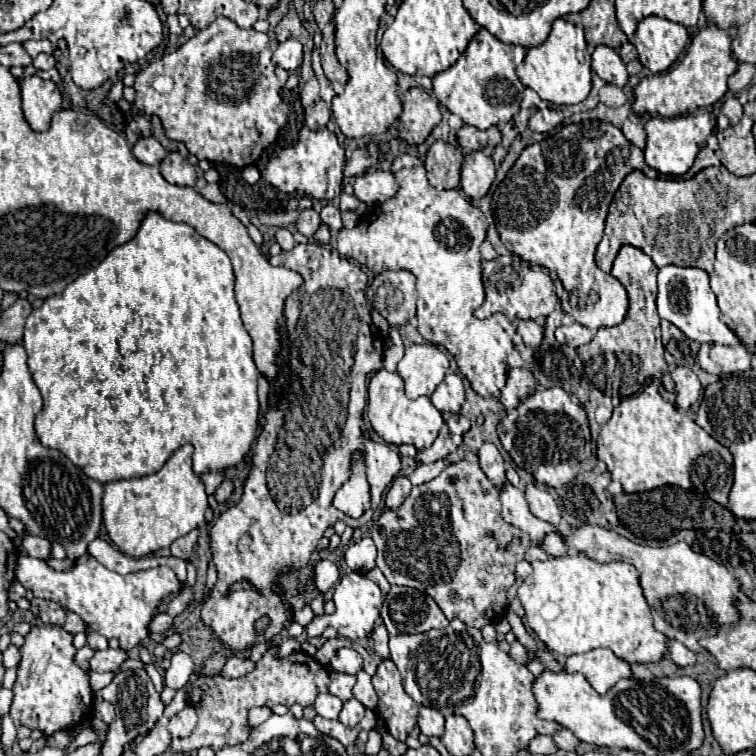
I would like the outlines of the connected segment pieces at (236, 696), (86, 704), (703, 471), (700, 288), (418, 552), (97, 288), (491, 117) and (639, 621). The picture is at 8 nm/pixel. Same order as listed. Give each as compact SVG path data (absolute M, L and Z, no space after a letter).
M278 647L268 651L258 663L256 669L244 677L238 679L224 679L220 677L220 669L224 667L226 657L216 653L212 655L204 667L200 669L200 679L194 683L192 695L190 695L190 705L198 713L198 725L194 733L186 739L182 739L182 753L196 751L200 747L212 747L214 751L222 749L224 745L238 745L244 743L250 735L250 725L248 725L248 711L252 707L274 707L278 703L290 707L294 703L302 707L310 707L316 699L318 693L324 693L330 683L328 671L310 655L298 653L296 657L288 659L276 659Z
M34 625L20 647L22 661L18 665L18 679L14 683L14 701L10 707L10 717L14 725L38 729L42 733L54 733L58 729L76 729L78 725L90 721L92 717L92 689L88 683L88 673L74 663L72 635L62 627Z
M650 383L638 395L623 398L626 399L622 399L620 405L614 409L610 421L606 425L602 425L602 431L596 441L597 458L606 463L612 479L618 479L626 493L652 491L660 485L676 485L682 489L694 487L694 491L708 495L710 499L714 499L720 505L726 505L728 493L732 487L732 477L734 477L730 451L726 447L722 447L716 439L712 439L700 425L694 423L696 413L691 411L692 405L688 411L682 411L676 405L676 398L674 403L664 401L654 383Z
M666 265L658 271L658 295L656 307L660 319L676 325L688 339L698 343L720 343L720 345L738 345L738 337L728 329L726 323L720 321L720 309L716 303L716 295L710 289L708 273L696 267L678 267Z
M462 459L462 461L458 461L458 463L446 465L444 471L442 471L438 477L434 477L432 481L428 481L428 483L424 483L424 485L414 487L412 493L406 497L406 501L402 503L400 509L396 509L396 511L386 509L386 511L380 515L380 519L378 519L376 525L372 527L372 539L374 539L376 547L378 547L376 567L384 573L384 577L388 579L390 585L404 585L404 587L412 587L412 589L418 589L418 591L428 593L428 595L438 603L438 607L444 611L444 615L446 615L448 621L460 619L460 621L464 621L466 625L476 627L476 629L482 629L484 625L490 625L490 623L500 621L500 617L502 617L502 613L504 613L504 609L506 609L506 591L508 591L508 587L510 587L510 585L514 583L514 579L516 579L516 575L514 575L514 565L524 559L524 553L526 553L526 549L532 545L532 541L530 541L530 537L528 537L526 533L514 529L510 523L506 523L506 521L502 519L502 515L500 515L502 507L500 507L498 495L500 495L500 491L494 487L494 483L490 483L490 479L486 479L486 475L484 475L484 471L480 469L480 465L478 465L476 459L474 459L474 461Z
M148 213L134 239L116 247L112 253L108 253L108 257L96 269L78 277L62 291L62 295L48 297L40 309L30 313L30 317L26 319L22 345L28 355L28 369L32 373L32 379L38 385L42 399L44 399L44 409L36 417L36 437L40 439L40 443L44 447L62 451L90 479L100 481L102 485L110 483L110 481L134 479L134 477L144 477L144 475L156 473L166 463L166 459L178 447L182 447L186 443L194 445L192 469L198 475L208 473L208 471L226 471L226 469L242 463L242 459L250 451L250 445L256 439L258 369L252 359L252 339L242 325L240 307L234 297L232 263L218 245L214 245L212 241L198 235L186 223L174 223L174 221L164 219L158 213Z
M480 29L462 57L450 69L432 79L440 105L458 115L464 123L478 129L488 129L500 121L510 121L520 111L524 85L516 75L516 67L523 61L526 51L520 45L502 43L486 29Z
M578 553L574 557L550 557L548 561L534 561L532 569L532 575L526 577L524 585L518 589L518 597L526 609L526 621L530 629L540 641L546 643L552 653L574 655L592 651L596 647L608 647L616 657L630 665L662 661L664 653L668 651L668 637L654 629L650 607L640 587L640 575L632 565L620 561L602 565Z

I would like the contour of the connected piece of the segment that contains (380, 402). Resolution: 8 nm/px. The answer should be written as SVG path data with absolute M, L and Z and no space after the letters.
M380 369L372 375L368 385L368 417L372 423L372 429L386 441L394 445L410 443L416 449L426 449L434 443L440 427L444 425L442 413L432 405L428 397L418 397L416 401L410 401L404 395L404 383L398 373L390 373L386 369Z

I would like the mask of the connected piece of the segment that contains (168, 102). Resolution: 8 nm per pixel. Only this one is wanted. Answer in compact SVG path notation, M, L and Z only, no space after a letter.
M218 17L180 49L164 55L160 61L150 63L136 75L134 105L148 117L158 115L166 137L182 141L194 157L234 167L254 165L262 151L278 139L278 133L288 123L288 105L280 95L288 79L288 71L270 63L270 57L272 45L266 33L258 33L256 29L240 29L230 19Z

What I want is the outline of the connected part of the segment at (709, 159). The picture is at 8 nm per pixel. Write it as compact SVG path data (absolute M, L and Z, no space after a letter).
M704 147L704 149L698 153L698 157L696 157L694 165L690 167L688 177L692 179L698 171L702 171L702 169L706 169L706 167L712 167L712 165L720 165L720 159L718 159L718 155L716 155L710 147Z

